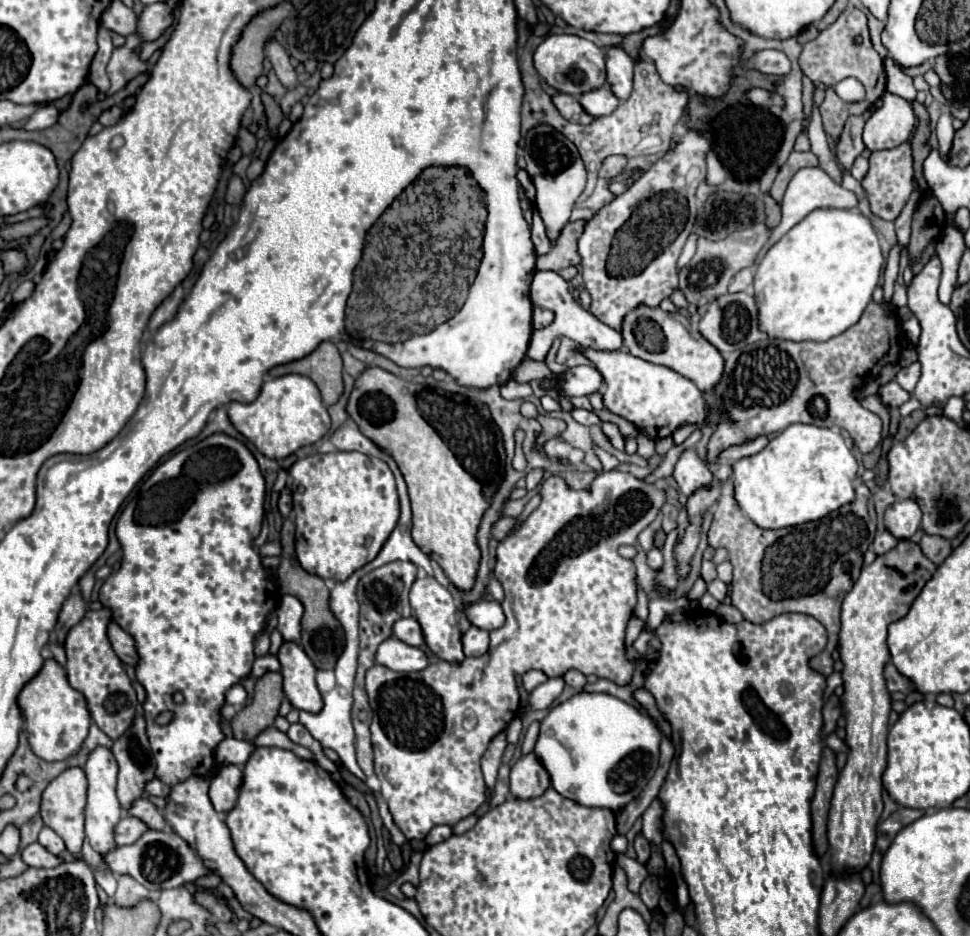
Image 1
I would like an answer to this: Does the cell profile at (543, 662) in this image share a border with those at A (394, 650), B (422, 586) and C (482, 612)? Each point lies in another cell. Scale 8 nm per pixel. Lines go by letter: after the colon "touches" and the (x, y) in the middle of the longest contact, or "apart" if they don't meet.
A: touches (403, 671)
B: touches (449, 661)
C: touches (504, 618)

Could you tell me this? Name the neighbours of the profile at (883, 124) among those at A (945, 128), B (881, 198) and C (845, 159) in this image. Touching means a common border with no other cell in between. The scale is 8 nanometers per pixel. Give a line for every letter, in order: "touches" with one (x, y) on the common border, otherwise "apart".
A: apart
B: touches (889, 148)
C: touches (862, 134)

